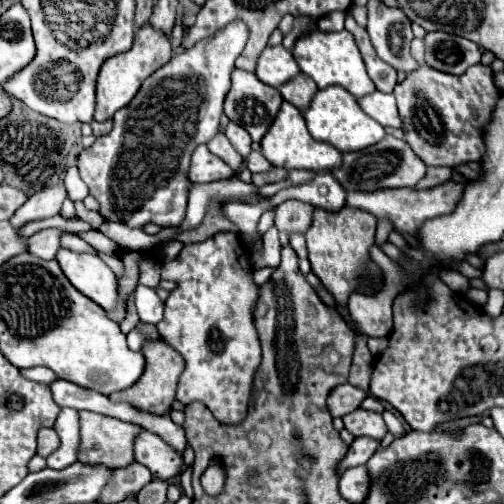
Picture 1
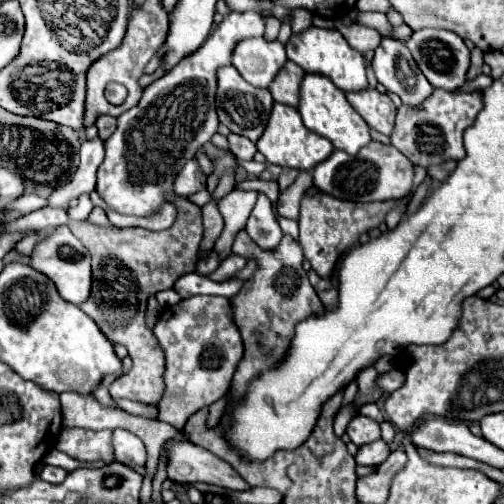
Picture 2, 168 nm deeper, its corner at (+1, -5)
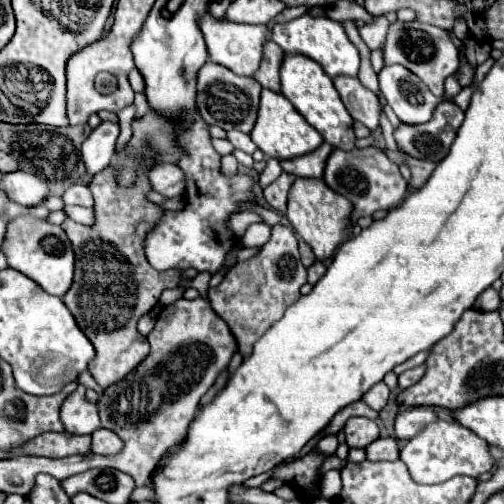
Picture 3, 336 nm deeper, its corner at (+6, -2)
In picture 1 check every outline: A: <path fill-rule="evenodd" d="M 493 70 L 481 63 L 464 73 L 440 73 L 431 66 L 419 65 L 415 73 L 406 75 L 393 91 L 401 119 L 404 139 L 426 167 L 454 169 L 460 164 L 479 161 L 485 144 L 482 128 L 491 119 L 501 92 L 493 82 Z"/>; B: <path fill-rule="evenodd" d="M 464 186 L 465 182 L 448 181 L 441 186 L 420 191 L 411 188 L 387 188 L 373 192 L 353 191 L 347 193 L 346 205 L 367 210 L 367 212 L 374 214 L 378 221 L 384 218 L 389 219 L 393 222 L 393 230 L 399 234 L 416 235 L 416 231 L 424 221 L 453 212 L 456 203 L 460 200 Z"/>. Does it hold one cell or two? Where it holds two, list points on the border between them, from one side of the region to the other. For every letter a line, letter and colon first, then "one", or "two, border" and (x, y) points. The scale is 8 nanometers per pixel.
A: one
B: one

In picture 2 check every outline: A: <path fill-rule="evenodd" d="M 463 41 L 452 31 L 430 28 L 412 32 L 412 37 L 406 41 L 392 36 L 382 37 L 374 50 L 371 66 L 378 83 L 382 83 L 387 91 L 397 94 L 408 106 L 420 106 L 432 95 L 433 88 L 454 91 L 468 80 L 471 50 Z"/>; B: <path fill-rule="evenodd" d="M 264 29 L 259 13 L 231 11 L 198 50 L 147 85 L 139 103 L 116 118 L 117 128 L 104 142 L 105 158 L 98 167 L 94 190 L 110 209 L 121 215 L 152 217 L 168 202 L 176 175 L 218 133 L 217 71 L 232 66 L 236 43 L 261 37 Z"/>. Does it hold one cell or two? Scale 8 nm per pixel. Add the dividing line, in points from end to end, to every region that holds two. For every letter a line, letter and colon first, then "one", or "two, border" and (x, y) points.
A: two, border (405, 41), (407, 50), (418, 69), (434, 87)
B: one

